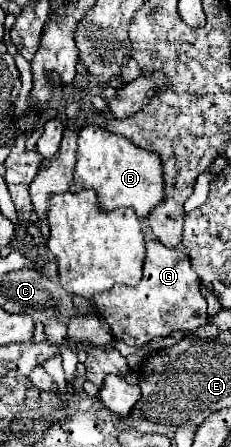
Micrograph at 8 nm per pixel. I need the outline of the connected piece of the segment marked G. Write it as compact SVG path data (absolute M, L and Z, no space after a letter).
M149 240L145 248L149 266L143 266L141 282L135 288L116 284L102 293L102 302L95 302L112 335L129 346L143 346L153 338L171 336L175 330L197 330L207 324L207 302L201 294L201 280L191 266L191 258L181 248L169 250L157 240Z

